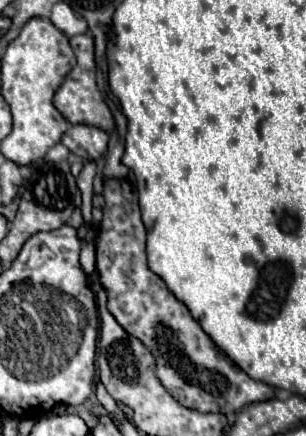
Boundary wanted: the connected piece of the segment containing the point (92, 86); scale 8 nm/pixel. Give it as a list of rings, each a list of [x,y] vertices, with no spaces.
[[[79,34],[79,36],[73,36],[71,40],[71,48],[77,56],[77,64],[75,68],[65,76],[61,88],[55,92],[53,96],[53,104],[55,108],[63,114],[63,118],[71,124],[89,124],[89,126],[97,126],[105,132],[111,132],[115,128],[115,122],[113,122],[113,116],[111,116],[111,110],[109,106],[105,104],[99,88],[97,88],[97,82],[95,82],[95,48],[93,48],[93,36],[89,34]]]

